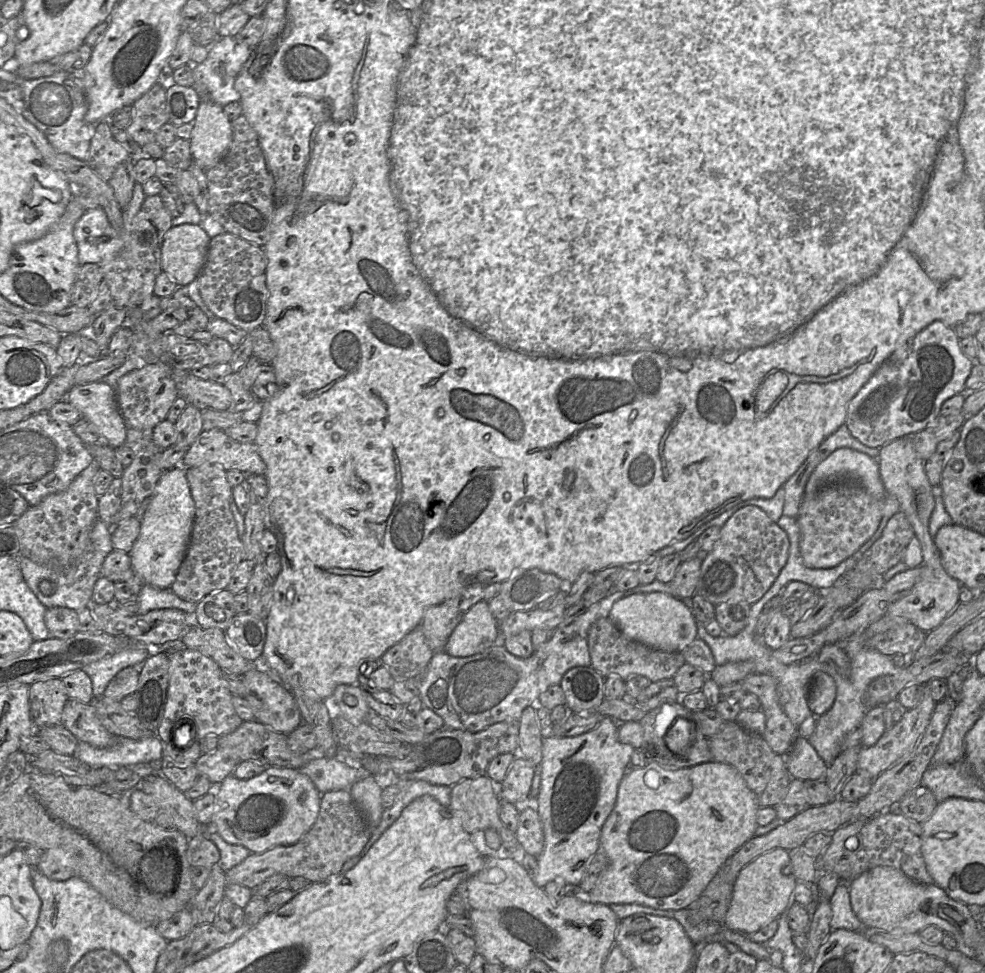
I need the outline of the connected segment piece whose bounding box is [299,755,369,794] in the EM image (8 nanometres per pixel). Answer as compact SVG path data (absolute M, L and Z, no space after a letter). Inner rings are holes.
M313 755L299 771L307 775L322 794L331 790L348 790L356 781L368 776L335 757Z

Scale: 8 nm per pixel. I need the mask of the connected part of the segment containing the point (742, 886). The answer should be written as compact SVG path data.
M774 848L758 856L736 878L731 903L724 919L725 928L742 934L752 934L776 920L793 904L793 891L797 882L792 873L788 850Z

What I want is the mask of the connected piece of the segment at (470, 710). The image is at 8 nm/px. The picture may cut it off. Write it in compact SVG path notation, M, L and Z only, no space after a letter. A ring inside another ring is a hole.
M658 580L649 584L639 584L627 591L611 590L606 597L590 606L571 624L558 626L550 639L528 658L516 657L504 646L497 645L468 657L454 657L444 652L434 653L418 681L420 699L425 708L443 719L444 727L454 730L476 733L499 722L519 721L523 710L536 705L539 696L550 686L560 686L563 675L569 669L591 666L589 628L596 620L609 617L614 602L632 594L652 592L673 595L669 583Z

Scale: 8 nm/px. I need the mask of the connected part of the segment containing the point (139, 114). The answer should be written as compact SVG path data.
M156 83L133 103L132 120L125 131L144 146L156 141L158 129L169 120L166 88Z

